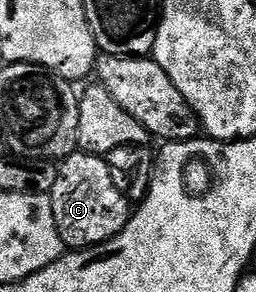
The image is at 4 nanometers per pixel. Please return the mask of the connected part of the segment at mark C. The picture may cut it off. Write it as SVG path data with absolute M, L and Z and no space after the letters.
M76 151L58 164L56 186L48 194L52 202L52 214L56 218L56 230L60 230L60 238L67 249L77 250L91 248L97 244L108 242L128 223L132 215L131 201L112 182L112 170L106 165L105 159L95 156L93 152Z

